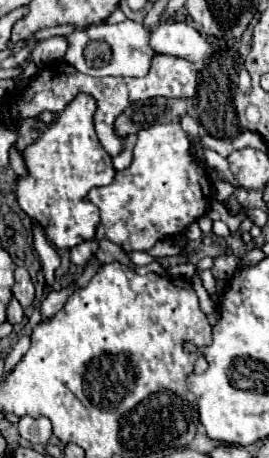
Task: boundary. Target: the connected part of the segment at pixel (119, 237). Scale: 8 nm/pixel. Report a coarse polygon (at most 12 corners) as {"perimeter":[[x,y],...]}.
{"perimeter":[[175,119],[89,191],[95,239],[149,251],[207,213],[211,181]]}

